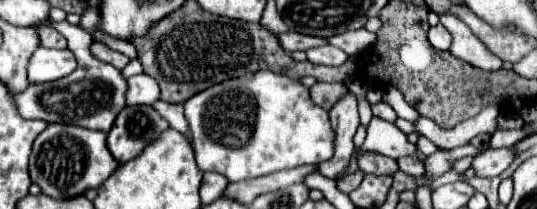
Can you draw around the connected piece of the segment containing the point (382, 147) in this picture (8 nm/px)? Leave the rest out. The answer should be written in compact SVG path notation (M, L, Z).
M372 119L368 125L368 135L364 145L360 147L360 151L364 153L380 153L392 159L400 159L404 155L412 155L416 159L420 159L422 163L426 161L426 155L408 141L408 137L390 121L384 119Z

